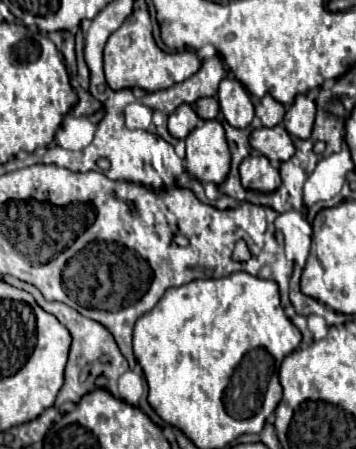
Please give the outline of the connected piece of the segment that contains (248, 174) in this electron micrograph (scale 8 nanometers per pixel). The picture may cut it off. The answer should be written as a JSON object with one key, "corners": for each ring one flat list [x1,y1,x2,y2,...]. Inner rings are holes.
{"corners":[[247,156,241,166,241,184,245,190,259,190,259,192,273,192,281,184,279,170,271,166,265,156]]}

